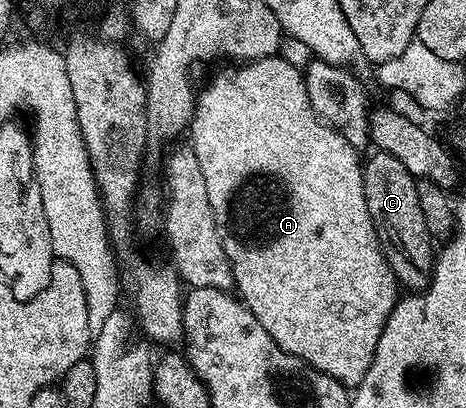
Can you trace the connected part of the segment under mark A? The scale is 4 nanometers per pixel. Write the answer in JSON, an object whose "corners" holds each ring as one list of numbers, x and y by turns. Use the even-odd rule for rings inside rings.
{"corners":[[282,55,263,57,232,68,236,69,222,70,204,90,199,90,196,109,192,113,190,148,198,159,198,167,202,167,202,179,206,179,206,199,210,199,210,212,216,224,218,239,222,243,222,251,232,264,235,292,247,305,254,319,258,319,258,323,266,327,270,339,274,339,274,343,282,347,282,351,338,379,338,383,346,387,355,387,362,383,362,379,366,379,366,371,370,371,370,358,378,345,378,335,384,333,386,319,392,317,394,303,398,300,396,277,386,263,384,252,380,250,374,219,370,219,370,207,366,207,362,159,340,130,330,128,317,117,306,91,303,72]]}

